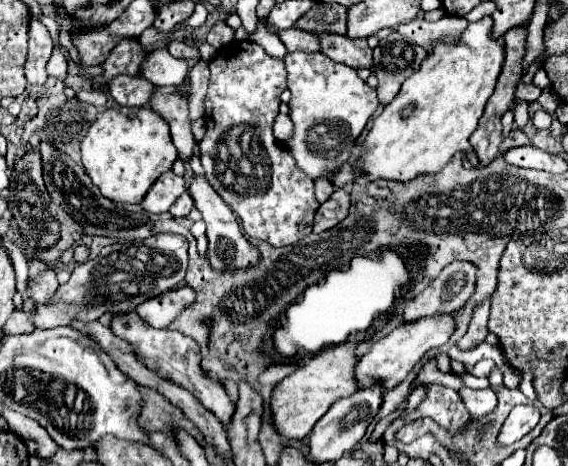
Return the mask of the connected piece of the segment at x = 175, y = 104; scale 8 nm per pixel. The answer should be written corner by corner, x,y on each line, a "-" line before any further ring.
157,87
149,105
151,109
155,109
159,115
167,119
171,127
171,139
173,139
173,145
177,147
179,159
189,161
193,157
193,149
197,147
197,141
191,133
187,99
179,97
177,91
179,87

